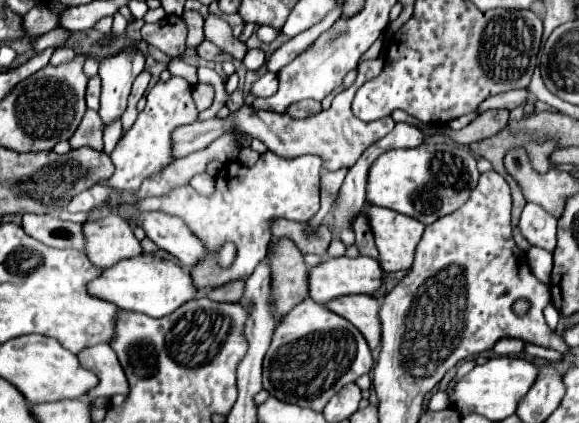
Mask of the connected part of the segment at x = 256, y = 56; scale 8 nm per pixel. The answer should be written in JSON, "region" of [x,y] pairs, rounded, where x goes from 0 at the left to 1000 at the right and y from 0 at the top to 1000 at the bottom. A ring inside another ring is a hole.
{"region":[[[430,116],[427,130],[420,135],[420,154],[427,163],[437,163],[437,168],[451,163],[458,154],[458,144],[461,144],[461,135],[458,135],[458,125],[451,116]]]}

